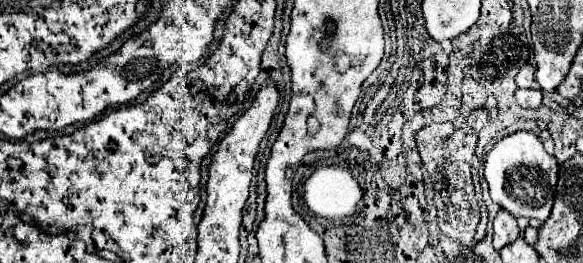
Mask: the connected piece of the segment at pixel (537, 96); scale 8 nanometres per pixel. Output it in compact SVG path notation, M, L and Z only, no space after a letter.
M518 89L516 101L520 107L538 107L542 103L542 91L540 89Z

